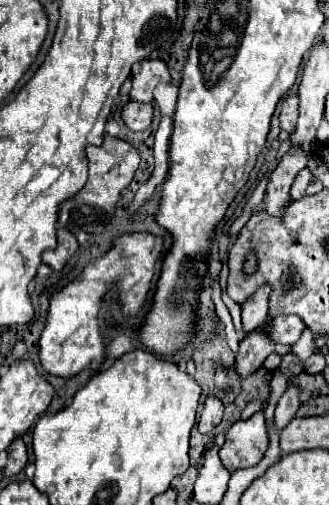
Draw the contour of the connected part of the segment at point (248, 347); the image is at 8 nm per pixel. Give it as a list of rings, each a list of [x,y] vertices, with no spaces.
[[[255,330],[251,334],[247,334],[247,338],[241,342],[239,346],[239,354],[235,354],[235,372],[241,380],[245,380],[247,376],[255,374],[263,360],[271,354],[271,352],[279,352],[279,354],[287,354],[289,352],[289,346],[279,346],[279,344],[273,344],[265,330]]]

